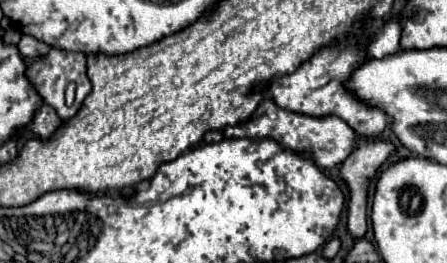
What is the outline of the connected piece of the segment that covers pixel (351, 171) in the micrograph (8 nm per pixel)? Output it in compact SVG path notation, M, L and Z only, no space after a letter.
M365 139L343 161L341 177L349 185L349 219L347 227L353 237L363 237L367 231L367 191L379 167L391 157L395 143L385 139Z

